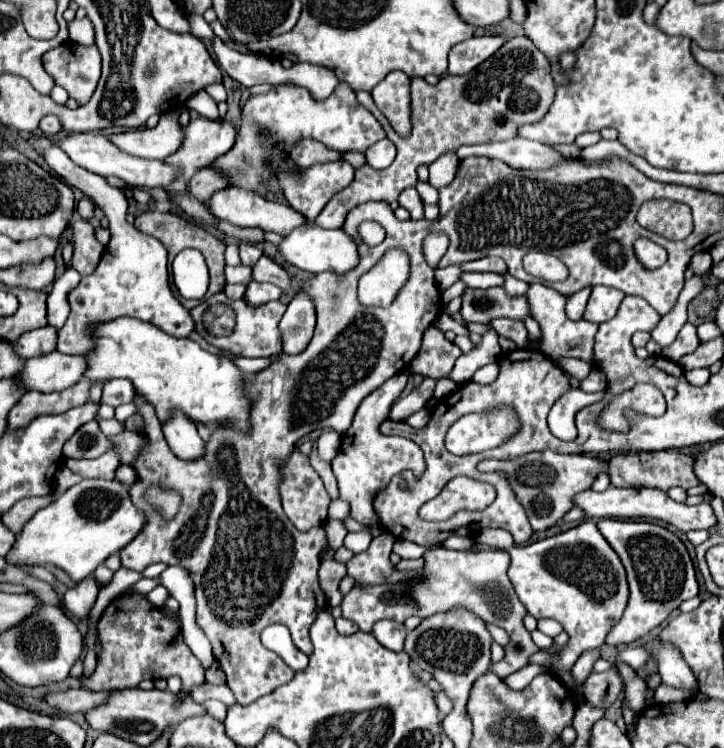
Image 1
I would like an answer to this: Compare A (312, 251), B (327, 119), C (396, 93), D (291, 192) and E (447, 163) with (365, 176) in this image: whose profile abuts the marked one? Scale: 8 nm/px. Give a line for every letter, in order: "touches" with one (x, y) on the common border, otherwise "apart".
A: touches (327, 228)
B: touches (371, 113)
C: touches (410, 116)
D: touches (333, 195)
E: touches (442, 155)

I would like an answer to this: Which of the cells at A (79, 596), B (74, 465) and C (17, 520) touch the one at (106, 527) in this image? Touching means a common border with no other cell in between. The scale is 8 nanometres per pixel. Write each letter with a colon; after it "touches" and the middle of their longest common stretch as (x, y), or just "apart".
A: touches (85, 577)
B: touches (99, 478)
C: touches (34, 514)

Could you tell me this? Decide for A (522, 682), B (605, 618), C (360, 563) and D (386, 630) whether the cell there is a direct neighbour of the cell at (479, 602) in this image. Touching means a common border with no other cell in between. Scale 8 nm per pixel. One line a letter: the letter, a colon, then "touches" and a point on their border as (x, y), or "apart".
A: touches (515, 670)
B: touches (513, 585)
C: touches (394, 583)
D: touches (386, 619)

